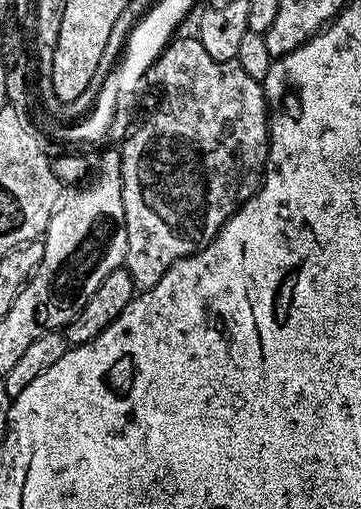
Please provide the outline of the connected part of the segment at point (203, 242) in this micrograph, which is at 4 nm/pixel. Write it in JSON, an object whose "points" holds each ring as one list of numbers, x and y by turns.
{"points":[[175,37,160,53,153,64,153,76,163,86,163,93,158,100,157,109,152,110,143,124,136,126,134,130,122,140,119,156,121,157,121,177,123,188,121,197,125,205,125,229,127,230,127,257,125,266,133,277,136,288,139,291,148,291,161,281,161,277,173,264,182,259,188,259,196,255,201,249,205,249,217,237,217,233,227,222,229,217,239,210,240,206,247,202,255,194,267,166,267,151,271,148,271,125,267,110,267,98,263,92,260,80,249,77,245,69,237,61,213,61,209,53,205,53,205,47,198,37,180,39]]}

